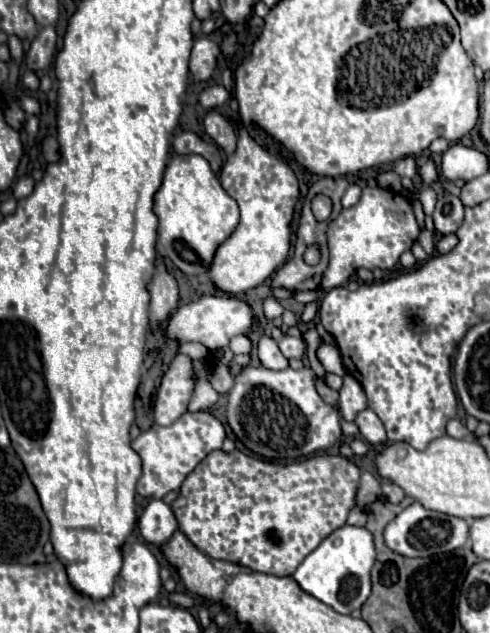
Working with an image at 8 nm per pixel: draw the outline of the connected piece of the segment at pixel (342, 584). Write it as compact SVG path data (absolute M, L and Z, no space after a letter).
M342 526L304 558L304 562L298 566L292 578L306 594L328 604L340 614L352 614L354 610L360 610L370 596L372 590L370 570L374 560L376 552L374 552L372 534L366 528Z

